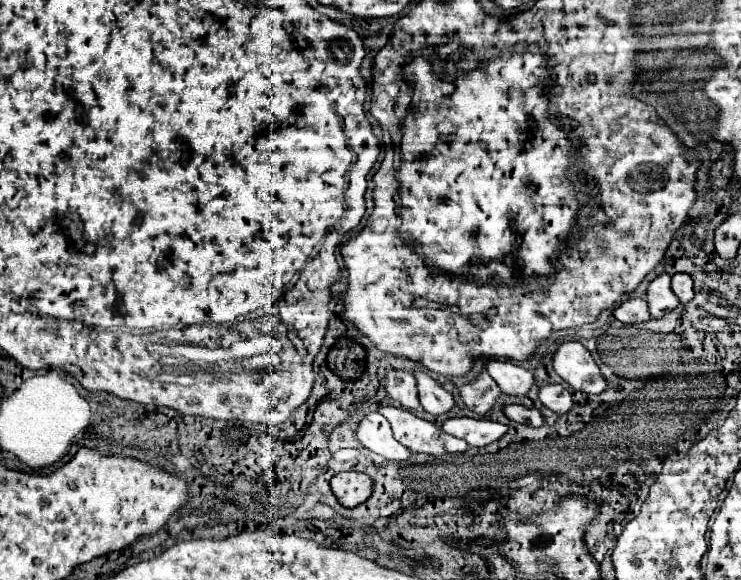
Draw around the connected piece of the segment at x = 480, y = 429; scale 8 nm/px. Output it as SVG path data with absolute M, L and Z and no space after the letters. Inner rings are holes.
M450 417L444 421L442 429L454 437L468 441L470 447L486 447L508 433L508 425L472 417Z

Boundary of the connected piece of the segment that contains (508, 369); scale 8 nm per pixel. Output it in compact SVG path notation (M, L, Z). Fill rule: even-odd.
M490 361L486 365L486 369L488 369L490 377L498 383L502 393L506 393L506 395L526 397L528 391L532 389L532 385L536 383L534 375L528 369L514 365L510 361Z

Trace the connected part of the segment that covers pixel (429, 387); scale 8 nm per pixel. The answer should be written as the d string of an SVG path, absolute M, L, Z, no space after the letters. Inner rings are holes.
M414 373L418 381L418 397L422 407L432 415L448 413L456 403L452 393L448 393L444 387L436 385L436 381L428 373Z

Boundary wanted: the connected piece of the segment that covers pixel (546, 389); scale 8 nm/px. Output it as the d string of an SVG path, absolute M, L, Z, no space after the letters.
M544 385L540 389L540 401L554 413L568 413L574 407L572 393L566 391L562 385Z

